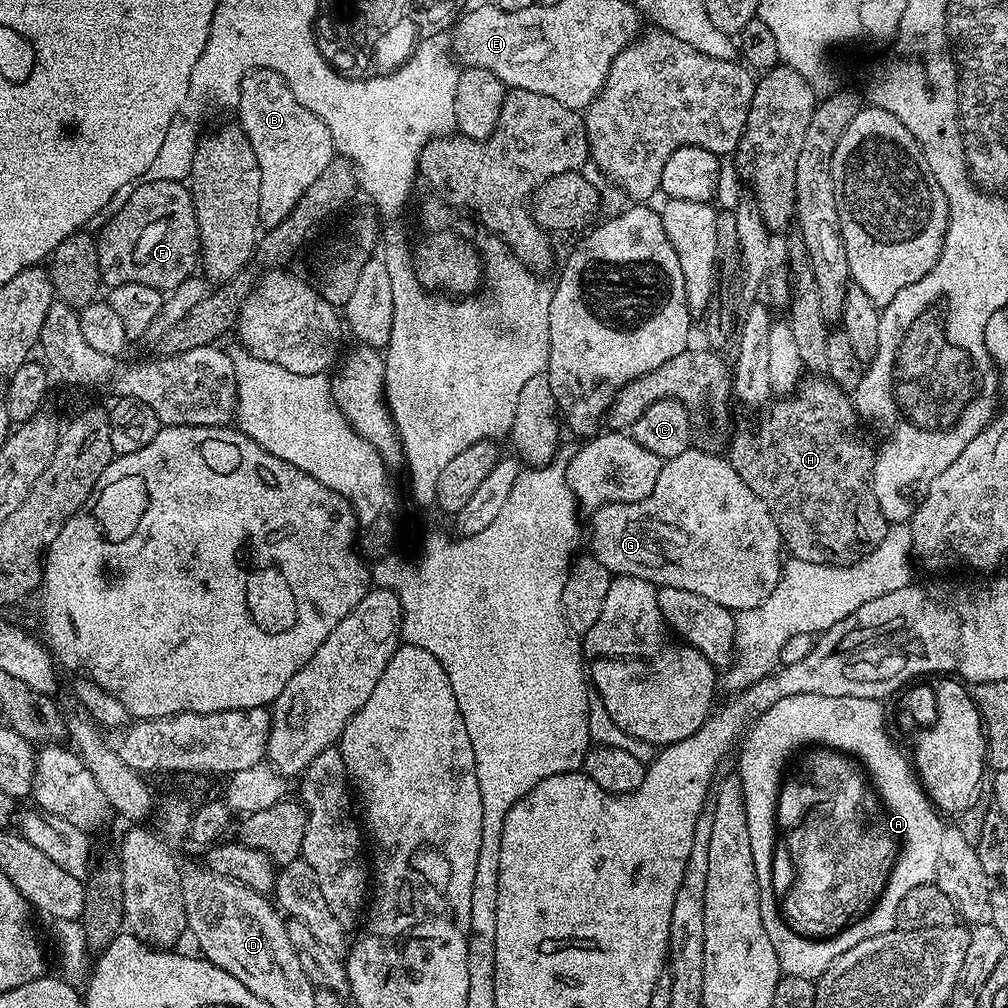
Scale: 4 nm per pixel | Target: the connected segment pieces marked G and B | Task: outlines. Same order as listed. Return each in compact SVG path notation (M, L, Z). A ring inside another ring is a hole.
M690 447L686 454L678 454L678 458L670 458L664 461L662 470L658 474L656 490L646 498L638 502L626 502L625 504L604 504L601 508L595 509L592 516L592 548L591 555L595 556L606 570L617 576L637 576L646 582L657 585L660 588L677 588L678 590L690 590L694 594L702 594L702 598L710 598L710 602L718 602L718 606L726 606L732 609L733 613L744 610L750 610L751 607L758 606L759 603L765 602L766 598L771 596L771 591L778 585L782 571L782 541L778 526L774 526L774 518L770 518L770 510L742 482L738 470L723 455L714 452L703 452L701 448Z
M256 68L245 76L240 87L238 123L244 129L250 146L254 146L254 158L258 158L258 170L262 174L262 186L258 190L258 214L265 229L278 226L295 208L295 204L312 182L331 164L336 156L336 147L330 138L330 130L306 106L302 106L292 96L292 87L280 74L265 68Z

